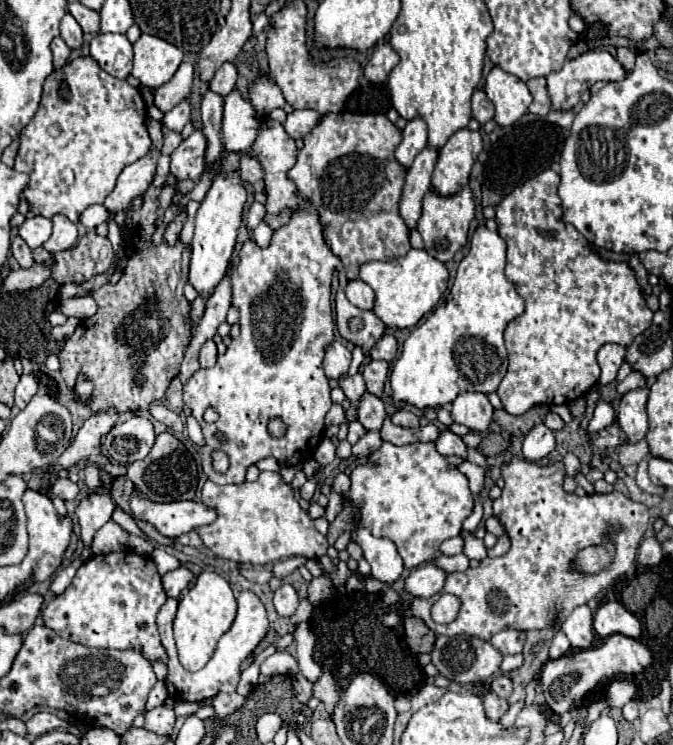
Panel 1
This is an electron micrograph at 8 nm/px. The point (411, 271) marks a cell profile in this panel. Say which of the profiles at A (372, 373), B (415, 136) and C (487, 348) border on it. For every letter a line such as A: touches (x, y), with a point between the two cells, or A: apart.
A: apart
B: apart
C: touches (439, 302)

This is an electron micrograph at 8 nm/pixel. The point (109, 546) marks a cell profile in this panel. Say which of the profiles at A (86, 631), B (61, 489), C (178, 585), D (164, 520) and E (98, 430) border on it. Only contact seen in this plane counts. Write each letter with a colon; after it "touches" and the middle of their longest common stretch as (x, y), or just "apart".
A: touches (111, 552)
B: apart
C: apart
D: apart
E: apart

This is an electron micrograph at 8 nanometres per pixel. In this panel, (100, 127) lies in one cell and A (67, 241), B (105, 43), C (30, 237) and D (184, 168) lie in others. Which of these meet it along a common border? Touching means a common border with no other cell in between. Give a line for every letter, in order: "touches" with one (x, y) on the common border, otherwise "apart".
A: touches (67, 218)
B: touches (105, 69)
C: touches (44, 216)
D: apart

